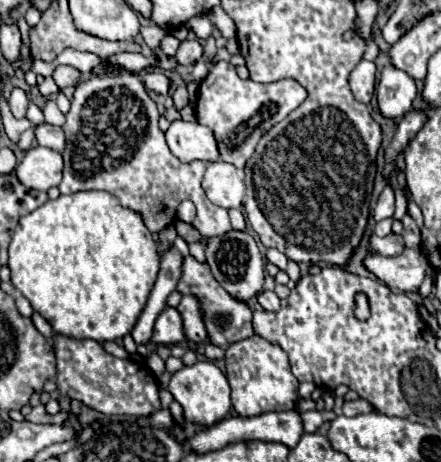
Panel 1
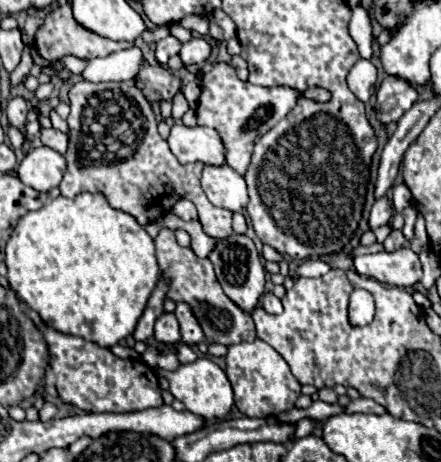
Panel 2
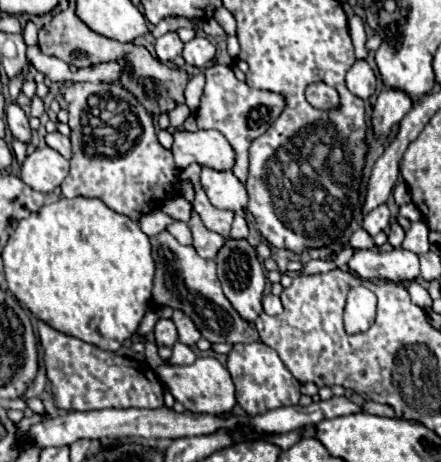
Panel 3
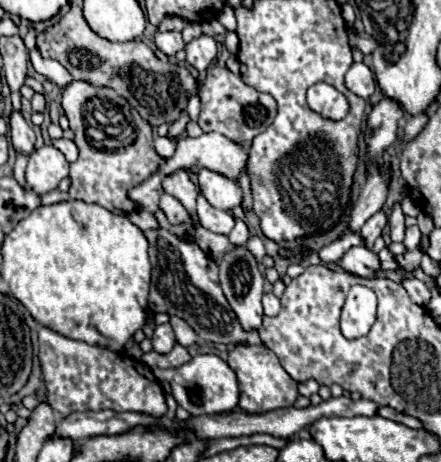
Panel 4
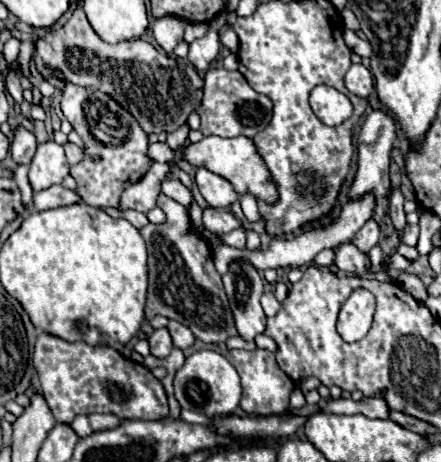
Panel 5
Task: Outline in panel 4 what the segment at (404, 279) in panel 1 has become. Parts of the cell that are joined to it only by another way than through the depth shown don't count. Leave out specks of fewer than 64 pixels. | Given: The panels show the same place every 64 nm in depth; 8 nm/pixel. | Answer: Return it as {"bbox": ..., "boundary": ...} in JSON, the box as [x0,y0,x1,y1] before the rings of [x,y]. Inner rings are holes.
{"bbox":[340,246,422,278],"boundary":[[[366,246],[350,248],[350,250],[340,258],[340,266],[342,266],[346,272],[352,272],[352,274],[362,276],[362,278],[372,278],[376,272],[382,270],[378,254],[374,254],[374,252],[372,252],[370,248],[366,248]],[[416,249],[416,254],[414,252],[404,252],[404,254],[398,254],[394,256],[394,260],[398,262],[398,266],[406,272],[414,272],[416,268],[420,268],[420,262],[422,258],[422,251]]]}

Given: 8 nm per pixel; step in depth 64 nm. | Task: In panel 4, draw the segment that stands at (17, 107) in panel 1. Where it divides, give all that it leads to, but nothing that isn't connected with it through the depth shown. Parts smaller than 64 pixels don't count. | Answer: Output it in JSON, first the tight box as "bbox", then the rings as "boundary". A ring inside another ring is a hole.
{"bbox":[8,110,36,156],"boundary":[[[12,110],[8,126],[10,126],[10,136],[12,136],[14,148],[28,156],[34,150],[34,142],[36,142],[32,126],[24,120],[24,116],[18,110]]]}

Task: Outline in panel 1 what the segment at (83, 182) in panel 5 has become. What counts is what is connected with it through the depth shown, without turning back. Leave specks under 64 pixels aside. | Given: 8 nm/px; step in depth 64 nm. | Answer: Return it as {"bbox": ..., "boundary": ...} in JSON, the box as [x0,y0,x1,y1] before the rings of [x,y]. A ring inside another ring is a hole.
{"bbox":[58,74,230,236],"boundary":[[[136,74],[98,76],[80,82],[64,122],[66,148],[62,152],[64,178],[58,186],[60,194],[106,190],[116,196],[122,206],[140,212],[150,232],[160,232],[170,226],[180,202],[192,200],[202,236],[222,236],[230,232],[228,210],[212,204],[200,186],[208,162],[180,162],[170,152],[164,132],[158,128],[158,118],[156,102],[148,96]]]}

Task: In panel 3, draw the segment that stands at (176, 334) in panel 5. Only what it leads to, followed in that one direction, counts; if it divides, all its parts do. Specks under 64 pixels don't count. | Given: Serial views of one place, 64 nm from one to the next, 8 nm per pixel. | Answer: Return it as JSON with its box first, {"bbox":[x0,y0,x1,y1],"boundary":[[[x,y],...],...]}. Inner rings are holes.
{"bbox":[172,310,202,346],"boundary":[[[174,310],[172,314],[172,320],[178,328],[178,336],[180,336],[180,342],[186,344],[186,346],[194,346],[202,336],[198,332],[198,328],[192,324],[192,320],[188,316],[184,316],[184,312],[180,310]]]}

